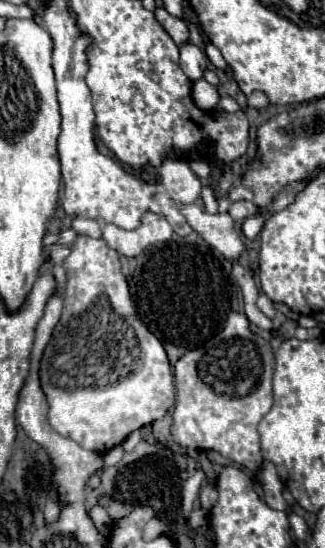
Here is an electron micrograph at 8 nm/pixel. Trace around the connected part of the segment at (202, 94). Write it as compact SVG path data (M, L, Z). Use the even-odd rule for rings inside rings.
M200 80L200 82L196 82L196 84L192 86L192 100L194 100L194 104L196 104L200 110L210 112L220 98L218 98L216 88L212 88L212 86L208 86L208 82Z

